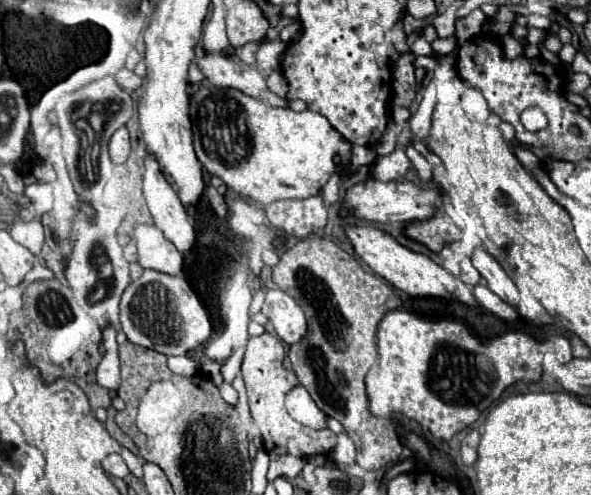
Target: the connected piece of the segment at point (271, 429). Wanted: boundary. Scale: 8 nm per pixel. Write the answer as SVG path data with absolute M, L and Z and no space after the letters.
M262 334L256 338L248 340L244 362L242 362L242 378L248 390L248 400L250 400L250 412L254 418L256 428L260 430L264 438L264 448L268 452L288 452L294 456L312 456L312 454L328 454L334 444L336 444L336 434L328 428L324 430L314 430L298 424L294 418L284 408L284 396L298 386L298 378L294 372L288 372L282 362L284 362L284 346L282 340L274 334Z

